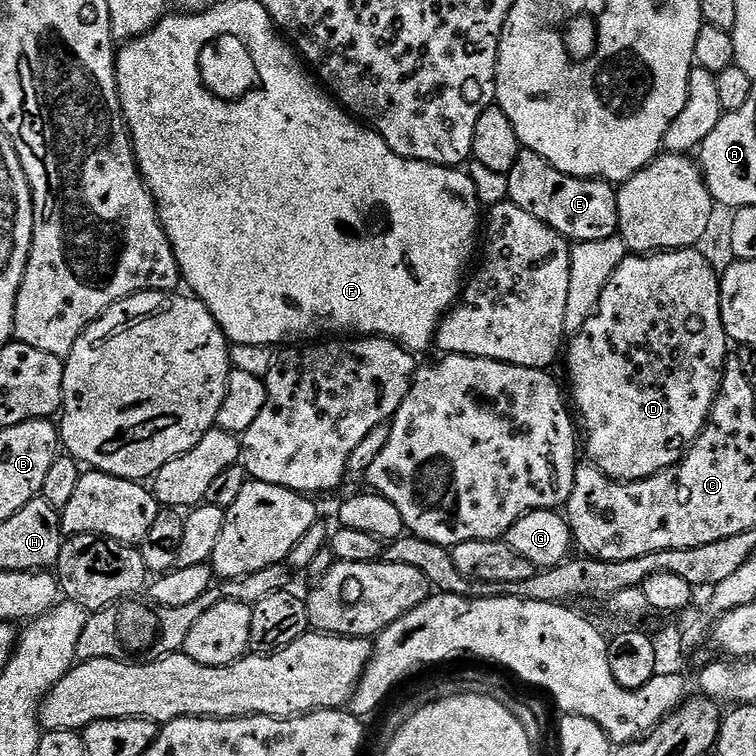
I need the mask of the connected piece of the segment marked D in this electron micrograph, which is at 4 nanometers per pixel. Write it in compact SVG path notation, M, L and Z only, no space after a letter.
M694 247L678 248L670 252L625 255L620 261L618 270L614 270L614 274L610 274L610 282L606 282L606 286L602 290L602 298L598 302L596 311L586 322L586 326L582 326L582 330L567 341L568 384L566 380L566 388L570 393L575 415L578 417L579 427L582 429L582 448L583 451L584 448L588 451L587 459L590 463L598 470L605 472L612 480L625 482L645 480L662 470L679 464L692 444L700 437L701 430L708 422L708 415L720 389L720 379L724 376L724 365L730 356L728 353L730 341L722 326L720 276L712 269L711 262L700 251L699 247Z

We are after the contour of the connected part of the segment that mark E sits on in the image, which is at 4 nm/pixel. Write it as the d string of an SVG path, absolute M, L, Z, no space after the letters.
M521 151L518 162L506 173L508 200L526 214L534 214L538 222L546 222L569 242L598 242L619 233L616 188L606 180L583 180L562 174L538 154Z

